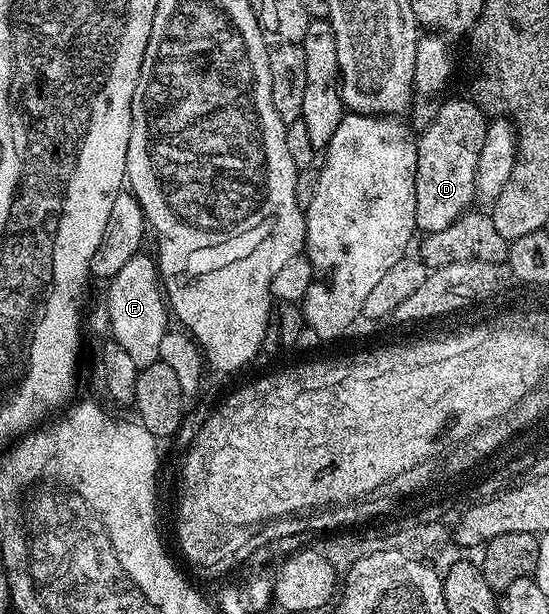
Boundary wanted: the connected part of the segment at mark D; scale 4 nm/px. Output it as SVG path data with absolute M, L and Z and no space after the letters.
M445 101L437 109L433 122L422 131L417 141L417 174L415 175L415 223L422 234L443 231L458 221L462 213L470 208L469 203L475 199L475 173L478 166L479 153L483 148L486 114L481 112L477 102Z

